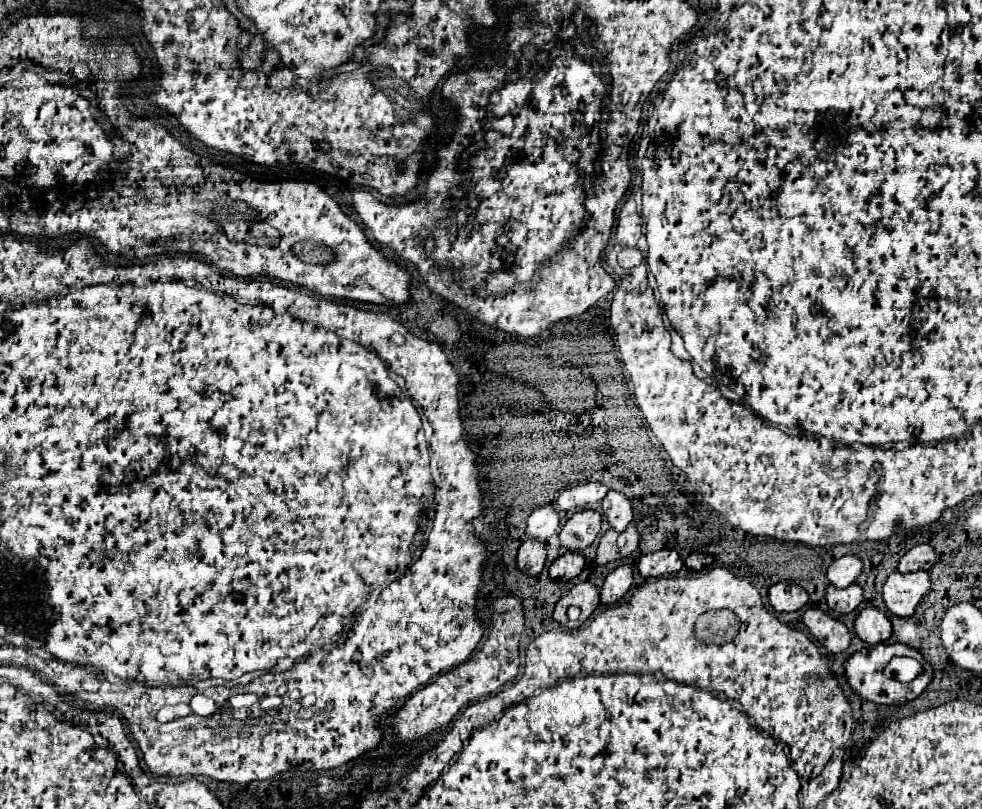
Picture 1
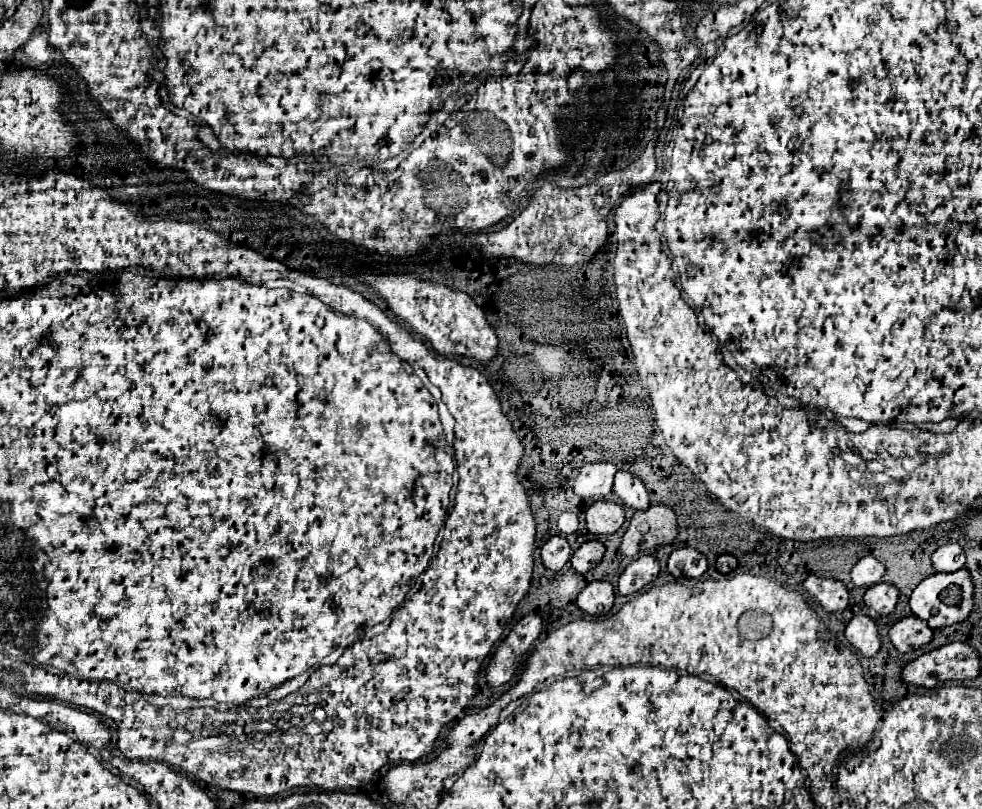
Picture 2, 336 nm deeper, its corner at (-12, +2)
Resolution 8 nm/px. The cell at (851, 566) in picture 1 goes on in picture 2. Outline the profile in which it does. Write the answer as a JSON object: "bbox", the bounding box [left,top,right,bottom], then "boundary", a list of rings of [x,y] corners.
{"bbox":[852,556,884,586],"boundary":[[[866,556],[862,560],[856,562],[856,566],[852,568],[852,582],[856,586],[874,586],[880,580],[874,578],[882,578],[884,576],[884,564],[872,556]]]}

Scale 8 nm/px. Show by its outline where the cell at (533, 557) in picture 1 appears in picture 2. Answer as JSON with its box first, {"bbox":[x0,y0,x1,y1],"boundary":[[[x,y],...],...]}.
{"bbox":[542,536,570,572],"boundary":[[[552,536],[544,546],[542,546],[542,562],[546,568],[558,572],[562,570],[562,566],[570,560],[570,546],[566,542],[566,538],[562,536]]]}

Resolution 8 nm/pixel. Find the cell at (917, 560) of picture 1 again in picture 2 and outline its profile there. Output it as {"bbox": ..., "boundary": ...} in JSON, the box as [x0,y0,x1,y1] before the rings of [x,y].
{"bbox":[932,544,966,572],"boundary":[[[944,544],[934,552],[932,562],[938,572],[954,572],[958,568],[964,568],[966,558],[960,544]]]}

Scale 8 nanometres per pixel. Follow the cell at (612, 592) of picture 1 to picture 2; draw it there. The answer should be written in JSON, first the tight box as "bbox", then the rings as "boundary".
{"bbox":[618,556,660,596],"boundary":[[[640,556],[638,560],[634,560],[622,574],[618,580],[618,592],[622,596],[628,594],[636,594],[640,592],[644,586],[652,584],[660,574],[660,562],[656,560],[656,556]]]}

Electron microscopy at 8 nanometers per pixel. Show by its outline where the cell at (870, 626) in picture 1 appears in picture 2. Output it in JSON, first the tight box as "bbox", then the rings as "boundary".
{"bbox":[890,616,934,652],"boundary":[[[916,616],[904,618],[890,628],[890,640],[896,646],[896,650],[902,650],[902,652],[918,650],[924,644],[932,642],[932,638],[934,638],[934,632],[928,628],[924,620]]]}

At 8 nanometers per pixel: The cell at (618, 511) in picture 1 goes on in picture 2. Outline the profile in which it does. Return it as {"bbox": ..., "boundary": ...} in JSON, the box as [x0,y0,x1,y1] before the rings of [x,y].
{"bbox":[614,470,650,510],"boundary":[[[624,470],[616,472],[614,492],[626,506],[630,506],[634,510],[646,510],[650,506],[648,494],[646,494],[646,488],[644,488],[642,480],[632,476],[630,472],[624,472]]]}

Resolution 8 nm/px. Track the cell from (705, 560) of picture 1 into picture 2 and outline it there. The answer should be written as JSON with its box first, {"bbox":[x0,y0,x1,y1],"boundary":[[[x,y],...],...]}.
{"bbox":[716,554,738,574],"boundary":[[[724,554],[724,556],[720,556],[720,558],[716,560],[716,568],[718,568],[718,572],[722,572],[722,574],[730,574],[730,572],[734,572],[734,570],[738,568],[738,560],[736,560],[734,556]]]}

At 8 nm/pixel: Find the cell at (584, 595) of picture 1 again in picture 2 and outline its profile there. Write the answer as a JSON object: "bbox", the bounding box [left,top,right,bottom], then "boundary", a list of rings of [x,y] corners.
{"bbox":[576,580,614,616],"boundary":[[[597,580],[590,582],[576,600],[578,608],[592,616],[608,614],[614,604],[614,588],[608,581]]]}

